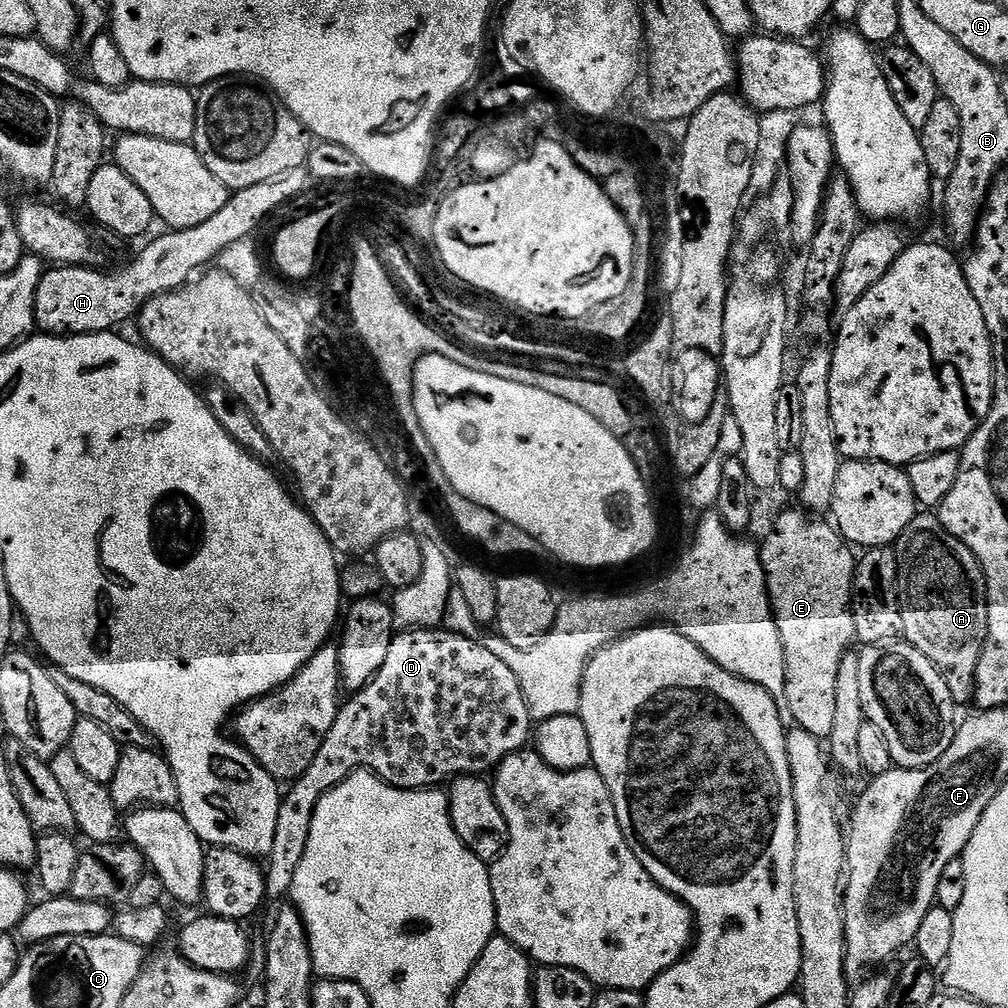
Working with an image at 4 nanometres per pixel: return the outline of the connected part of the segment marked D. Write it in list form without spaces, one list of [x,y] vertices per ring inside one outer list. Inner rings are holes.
[[[431,628],[397,631],[390,642],[390,650],[386,654],[386,662],[382,662],[382,670],[378,670],[378,674],[364,689],[348,698],[352,700],[345,699],[343,701],[340,713],[334,718],[334,726],[330,726],[330,734],[326,734],[318,754],[314,754],[314,762],[310,762],[308,769],[294,781],[289,787],[292,789],[285,796],[283,793],[282,799],[279,801],[276,809],[276,825],[274,826],[274,846],[266,858],[266,867],[264,868],[264,890],[269,897],[280,896],[276,898],[284,898],[291,893],[294,874],[298,874],[298,865],[302,862],[302,854],[306,854],[310,822],[318,802],[333,786],[341,784],[352,772],[367,770],[388,784],[394,785],[399,785],[401,781],[404,781],[411,782],[416,786],[440,786],[443,785],[443,780],[448,782],[458,776],[491,773],[496,765],[502,763],[510,754],[521,751],[527,745],[524,744],[527,740],[529,743],[530,737],[534,732],[534,721],[528,709],[526,698],[522,694],[522,686],[518,686],[518,678],[514,678],[514,670],[510,670],[510,666],[506,666],[506,662],[502,662],[502,658],[498,658],[498,654],[486,650],[486,646],[479,639],[471,640],[468,636],[459,636],[456,632],[444,631]]]

